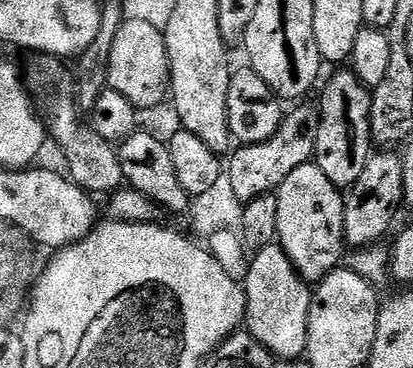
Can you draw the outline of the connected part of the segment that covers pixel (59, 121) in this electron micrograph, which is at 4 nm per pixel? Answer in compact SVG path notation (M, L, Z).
M34 54L29 57L24 72L31 85L39 84L46 92L54 95L54 109L48 116L48 132L56 143L62 147L66 160L70 163L68 175L74 183L79 184L84 191L97 194L106 192L113 194L123 187L126 175L122 169L122 157L119 149L111 141L105 140L89 123L82 121L83 109L78 103L75 85L70 85L70 72L63 61L57 56Z

